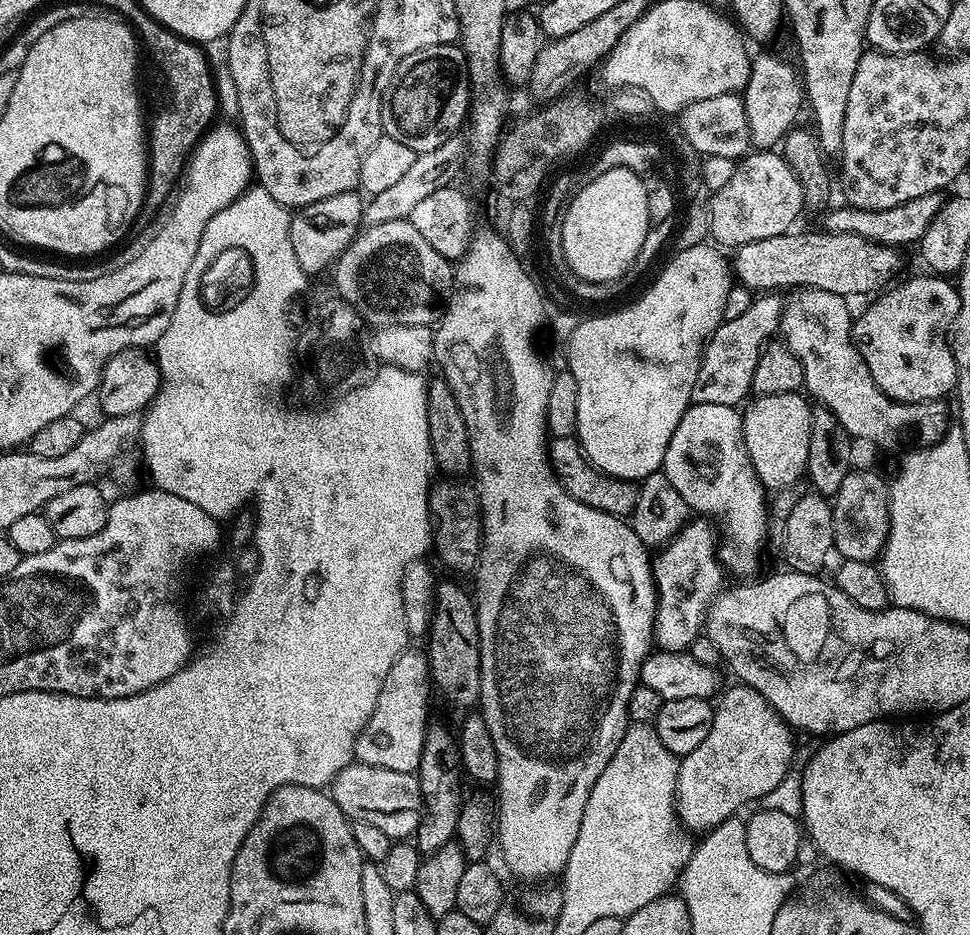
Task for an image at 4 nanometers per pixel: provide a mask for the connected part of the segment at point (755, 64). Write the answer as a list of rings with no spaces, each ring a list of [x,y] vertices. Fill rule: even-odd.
[[[772,52],[755,53],[746,86],[742,89],[746,110],[746,126],[751,147],[756,150],[772,150],[779,145],[786,133],[797,123],[800,108],[805,107],[806,97],[801,73],[797,65]]]

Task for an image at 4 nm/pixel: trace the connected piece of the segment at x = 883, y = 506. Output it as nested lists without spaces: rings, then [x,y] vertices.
[[[853,468],[848,472],[831,499],[831,540],[833,551],[843,560],[870,561],[879,559],[889,532],[889,485],[872,470]]]

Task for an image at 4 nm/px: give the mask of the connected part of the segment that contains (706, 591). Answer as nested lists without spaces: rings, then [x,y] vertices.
[[[693,519],[684,525],[684,529],[670,543],[659,549],[651,561],[652,580],[656,584],[656,617],[652,634],[657,649],[666,652],[688,652],[705,627],[708,608],[725,587],[726,569],[718,557],[718,534],[715,534],[711,527],[713,528],[713,525],[707,519]]]

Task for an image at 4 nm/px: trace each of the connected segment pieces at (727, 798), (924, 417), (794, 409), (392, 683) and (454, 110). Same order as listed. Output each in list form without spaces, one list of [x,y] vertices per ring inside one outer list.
[[[737,683],[736,688],[732,688],[724,697],[719,697],[720,705],[715,705],[712,714],[712,725],[710,726],[710,734],[706,734],[706,738],[702,738],[702,746],[698,746],[698,750],[694,750],[686,757],[680,760],[680,769],[678,770],[678,778],[676,779],[676,819],[681,829],[687,830],[689,833],[699,834],[707,833],[713,828],[717,828],[723,820],[729,820],[732,816],[737,815],[743,804],[748,804],[751,800],[756,802],[763,801],[766,794],[770,794],[770,790],[774,790],[774,786],[778,786],[778,782],[782,782],[782,778],[786,778],[786,774],[793,767],[792,764],[792,736],[793,729],[772,709],[770,702],[766,702],[766,698],[762,698],[762,694],[758,694],[758,690],[747,688],[745,684]]]
[[[797,288],[789,296],[792,297],[784,300],[780,315],[783,343],[796,355],[798,362],[802,362],[807,395],[818,402],[819,407],[830,410],[843,431],[857,441],[869,440],[880,448],[896,448],[900,440],[928,448],[944,437],[950,427],[944,400],[903,404],[892,400],[874,382],[852,339],[854,316],[848,313],[849,301],[845,297],[817,288]]]
[[[800,392],[756,396],[743,409],[746,450],[765,489],[789,488],[791,484],[801,483],[802,477],[807,473],[812,409],[813,405]]]
[[[415,646],[409,647],[390,666],[382,690],[378,690],[378,702],[374,702],[374,714],[366,722],[362,734],[356,739],[355,759],[362,764],[382,766],[382,770],[402,770],[415,773],[420,767],[424,734],[430,727],[428,721],[428,695],[433,695],[432,675],[427,655]]]
[[[439,44],[406,54],[380,93],[383,135],[403,142],[417,154],[434,150],[461,131],[470,104],[470,85],[463,48]]]

